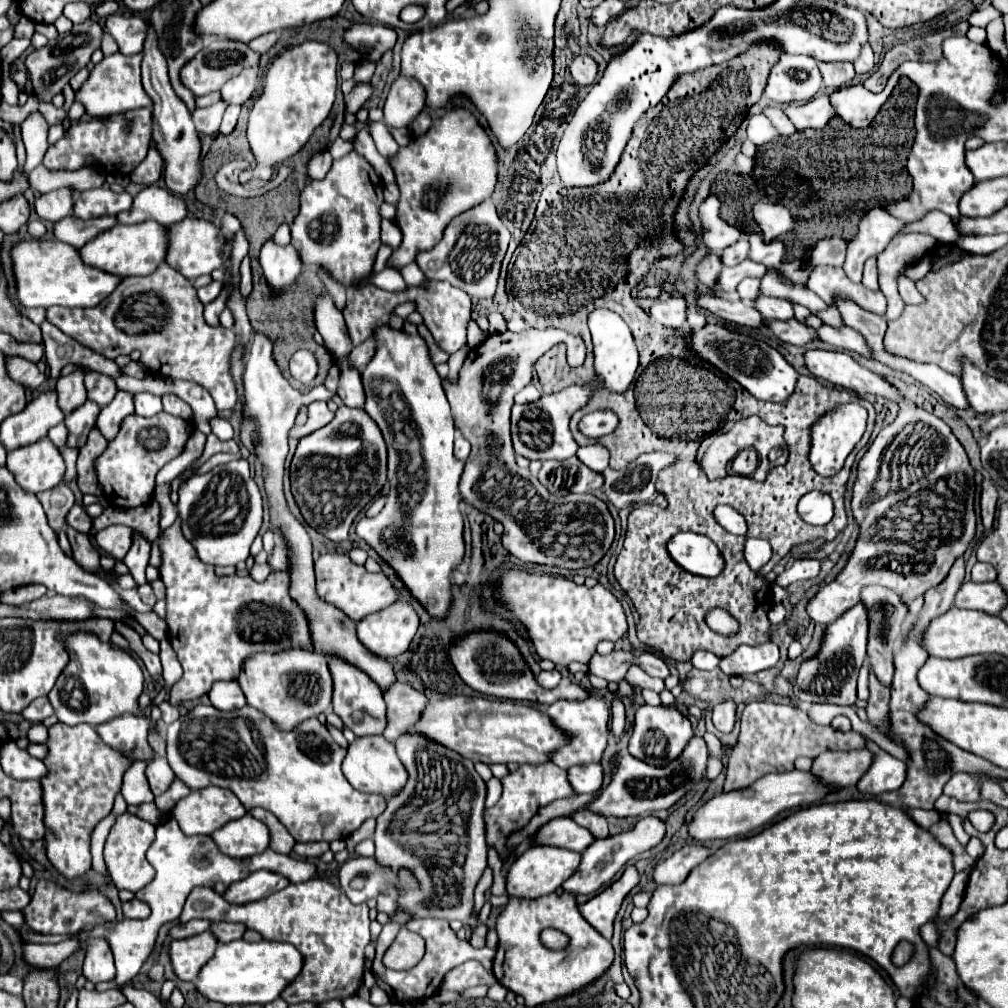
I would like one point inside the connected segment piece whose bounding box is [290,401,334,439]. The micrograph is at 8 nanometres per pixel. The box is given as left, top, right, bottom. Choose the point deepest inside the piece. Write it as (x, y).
(319, 415)

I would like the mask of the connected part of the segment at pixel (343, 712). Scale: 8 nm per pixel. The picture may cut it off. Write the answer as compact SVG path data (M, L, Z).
M326 657L330 665L330 675L334 677L334 697L332 711L344 721L354 735L380 735L386 727L386 705L382 699L382 691L362 669L354 669L354 665L346 665L346 661L338 661L338 657Z

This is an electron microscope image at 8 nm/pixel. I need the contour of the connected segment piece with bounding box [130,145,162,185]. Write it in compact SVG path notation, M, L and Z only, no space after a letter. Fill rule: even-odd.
M152 145L152 149L148 151L148 157L134 169L130 179L134 183L152 185L152 183L156 183L160 179L160 175L162 175L162 157L158 155L158 151Z

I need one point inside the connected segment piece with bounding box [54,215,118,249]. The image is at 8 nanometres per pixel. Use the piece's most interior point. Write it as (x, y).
(71, 230)

